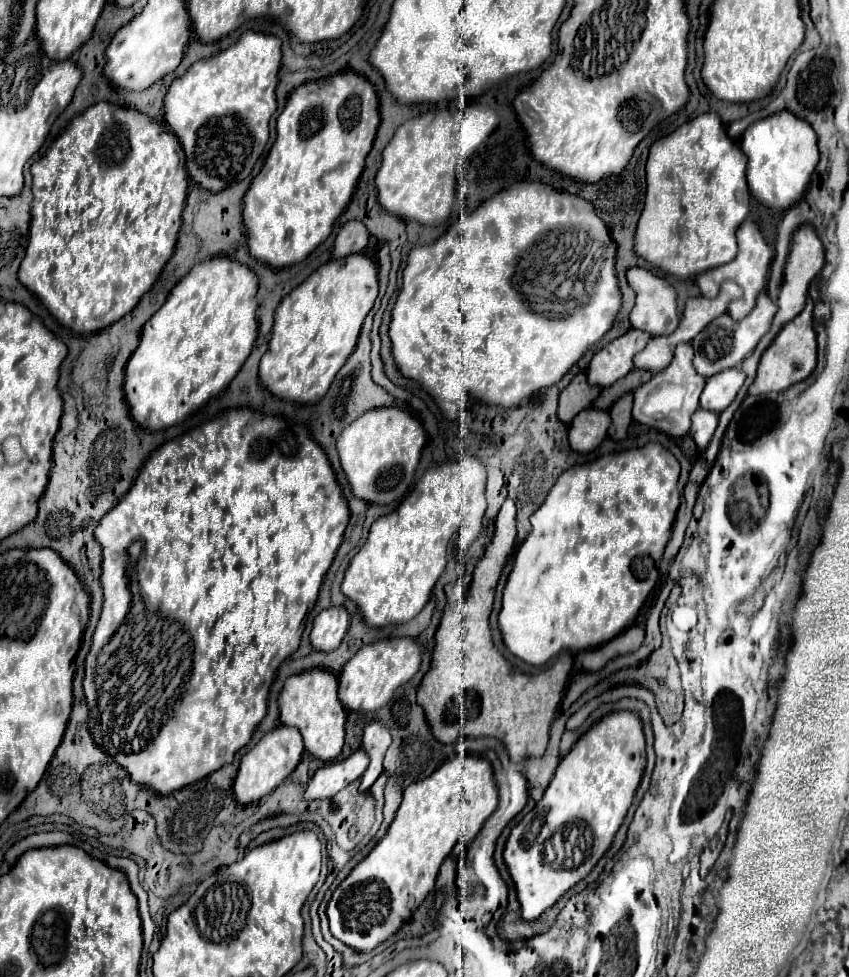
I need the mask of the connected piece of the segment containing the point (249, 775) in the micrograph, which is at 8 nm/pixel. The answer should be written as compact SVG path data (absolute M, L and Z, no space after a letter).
M278 726L272 732L264 734L262 740L250 752L246 752L240 762L240 770L232 784L236 802L246 806L246 804L258 802L260 798L270 794L276 786L280 786L294 772L294 768L298 766L298 762L302 758L302 752L304 752L304 742L302 742L302 734L298 728Z

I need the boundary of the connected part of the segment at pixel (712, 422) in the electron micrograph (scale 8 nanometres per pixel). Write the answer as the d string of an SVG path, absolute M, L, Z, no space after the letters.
M698 408L692 414L690 434L692 434L692 438L694 438L694 442L696 442L696 446L700 450L704 450L708 446L712 434L716 430L716 426L718 426L718 414L714 414L710 410L702 410L702 408Z

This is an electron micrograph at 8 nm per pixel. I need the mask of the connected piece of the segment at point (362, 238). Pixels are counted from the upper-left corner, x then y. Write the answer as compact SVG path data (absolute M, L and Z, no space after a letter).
M346 222L334 242L334 258L346 258L348 254L356 254L364 250L368 244L368 230L362 226L362 222Z

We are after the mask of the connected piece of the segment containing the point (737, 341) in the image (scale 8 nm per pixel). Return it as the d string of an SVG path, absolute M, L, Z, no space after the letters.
M766 292L758 294L756 298L756 306L754 310L738 320L734 324L734 320L728 316L728 314L722 314L720 318L716 318L714 322L710 322L698 336L692 338L692 348L694 348L694 368L700 376L712 376L712 374L718 374L722 370L728 370L728 368L736 368L742 364L742 360L746 356L752 354L754 346L760 342L760 338L766 334L766 330L770 330L770 322L776 314L776 304L770 300L770 296Z

